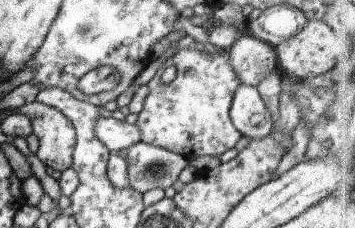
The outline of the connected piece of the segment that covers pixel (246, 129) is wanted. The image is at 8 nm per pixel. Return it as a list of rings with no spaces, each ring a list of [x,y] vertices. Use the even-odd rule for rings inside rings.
[[[241,83],[236,88],[229,116],[235,128],[247,139],[272,134],[274,120],[257,87]]]

